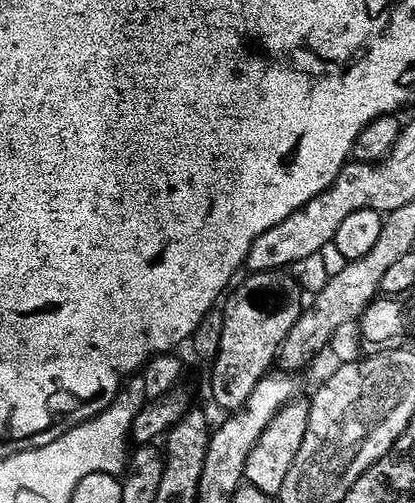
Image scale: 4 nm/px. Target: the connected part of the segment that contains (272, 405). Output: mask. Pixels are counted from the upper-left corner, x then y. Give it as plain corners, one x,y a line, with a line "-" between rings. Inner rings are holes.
272,370
267,375
261,377
257,386
253,386
253,394
249,394
247,401
242,408
230,413
217,427
210,433
208,448
205,452
204,465
201,466
199,484
240,484
244,483
243,471
245,470
245,460
249,458
249,452
261,438
265,426
281,410
288,400
296,399
295,376
283,370

